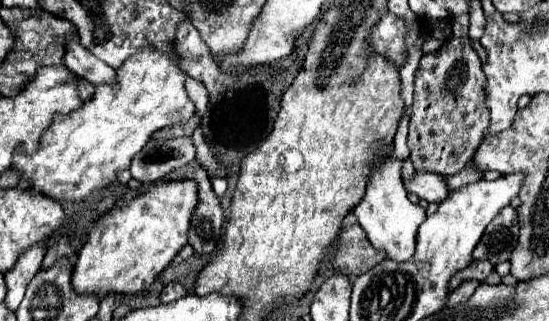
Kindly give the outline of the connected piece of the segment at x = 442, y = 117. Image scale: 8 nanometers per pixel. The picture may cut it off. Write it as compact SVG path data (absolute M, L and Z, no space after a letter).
M448 40L442 44L436 54L424 54L420 66L416 70L414 80L414 104L410 114L410 132L408 132L408 148L410 160L418 172L436 172L442 176L460 172L474 156L476 148L484 138L484 130L488 128L490 114L484 104L484 72L478 54L472 48L472 40Z

